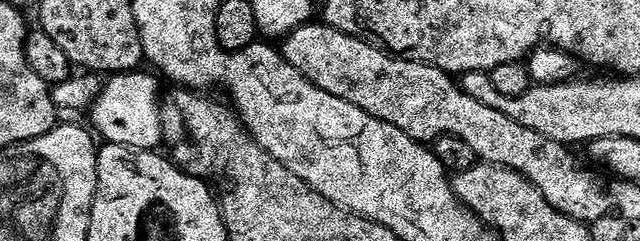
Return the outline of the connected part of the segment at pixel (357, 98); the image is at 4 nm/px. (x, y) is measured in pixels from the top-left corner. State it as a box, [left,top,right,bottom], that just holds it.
[280,23,600,223]

